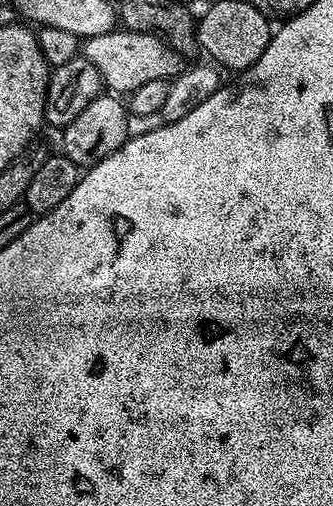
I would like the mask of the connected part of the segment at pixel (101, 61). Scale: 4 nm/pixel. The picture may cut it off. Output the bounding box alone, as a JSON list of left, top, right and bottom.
[81,29,184,93]

